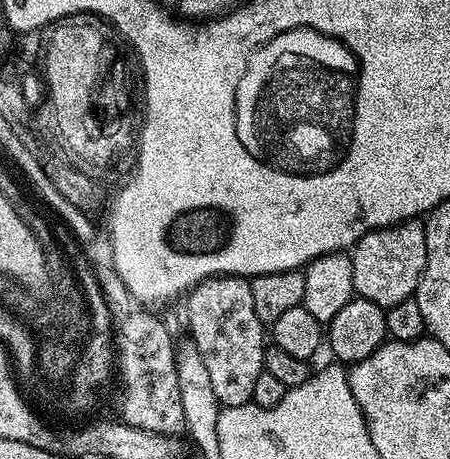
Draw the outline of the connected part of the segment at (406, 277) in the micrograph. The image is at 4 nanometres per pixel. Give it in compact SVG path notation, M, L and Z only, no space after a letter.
M415 218L372 230L358 239L349 257L355 293L368 302L376 302L376 306L392 308L417 293L426 265L426 225Z

